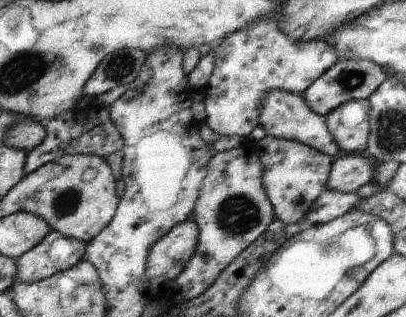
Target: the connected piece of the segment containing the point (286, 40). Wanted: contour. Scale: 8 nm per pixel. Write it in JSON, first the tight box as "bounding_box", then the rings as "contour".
{"bounding_box":[201,18,340,137],"contour":[[[262,18],[254,24],[248,24],[246,28],[236,30],[216,45],[213,50],[213,71],[208,84],[201,90],[206,110],[205,123],[210,130],[214,130],[218,136],[248,137],[250,132],[259,126],[258,108],[262,98],[268,94],[268,90],[286,90],[294,94],[302,94],[306,88],[317,78],[320,78],[331,66],[340,60],[336,50],[323,40],[292,40],[284,32],[280,32],[277,21],[274,18]]]}

